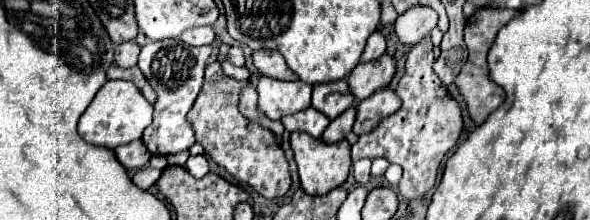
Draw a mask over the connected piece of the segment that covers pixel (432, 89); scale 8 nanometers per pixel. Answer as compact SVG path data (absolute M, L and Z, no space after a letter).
M426 37L408 53L406 71L396 89L396 95L402 99L402 107L384 119L374 131L360 135L358 143L352 147L352 161L386 157L390 163L398 163L404 169L400 195L406 199L422 197L434 187L438 167L446 153L458 143L464 127L460 103L442 85L432 65L434 55L430 55L430 37Z

